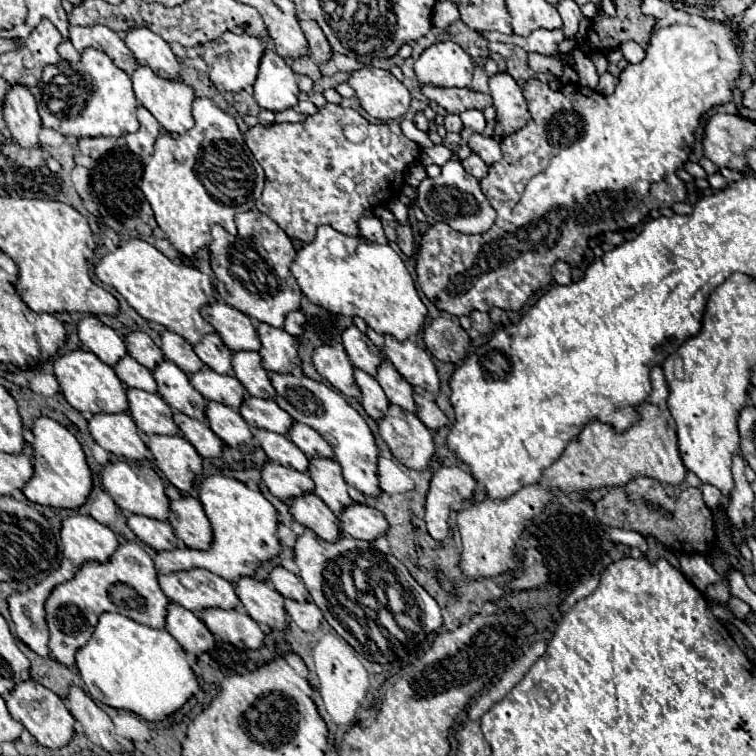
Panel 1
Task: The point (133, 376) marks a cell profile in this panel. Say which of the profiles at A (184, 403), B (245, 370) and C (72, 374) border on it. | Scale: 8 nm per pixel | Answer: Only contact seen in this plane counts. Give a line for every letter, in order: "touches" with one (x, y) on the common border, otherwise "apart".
A: touches (155, 380)
B: apart
C: touches (118, 378)

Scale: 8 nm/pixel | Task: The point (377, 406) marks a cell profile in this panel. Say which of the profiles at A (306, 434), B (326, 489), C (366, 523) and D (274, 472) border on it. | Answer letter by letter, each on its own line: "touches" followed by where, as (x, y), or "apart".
A: apart
B: apart
C: apart
D: apart

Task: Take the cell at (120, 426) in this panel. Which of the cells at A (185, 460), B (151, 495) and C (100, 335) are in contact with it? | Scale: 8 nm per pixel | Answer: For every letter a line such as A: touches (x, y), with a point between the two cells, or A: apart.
A: touches (147, 447)
B: touches (126, 459)
C: apart

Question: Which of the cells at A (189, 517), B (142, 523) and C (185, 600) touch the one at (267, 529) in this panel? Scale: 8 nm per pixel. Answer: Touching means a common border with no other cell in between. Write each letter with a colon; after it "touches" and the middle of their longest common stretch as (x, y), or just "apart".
A: touches (209, 528)
B: touches (165, 550)
C: touches (199, 568)

